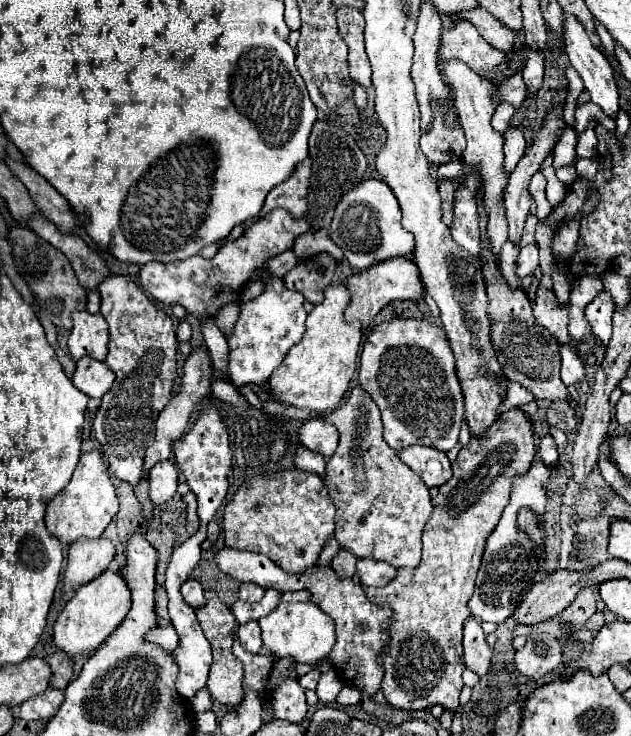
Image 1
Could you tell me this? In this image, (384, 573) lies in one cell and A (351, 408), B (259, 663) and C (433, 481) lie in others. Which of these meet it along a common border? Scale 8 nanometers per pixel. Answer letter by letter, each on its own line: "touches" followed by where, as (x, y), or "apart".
A: touches (379, 559)
B: apart
C: apart

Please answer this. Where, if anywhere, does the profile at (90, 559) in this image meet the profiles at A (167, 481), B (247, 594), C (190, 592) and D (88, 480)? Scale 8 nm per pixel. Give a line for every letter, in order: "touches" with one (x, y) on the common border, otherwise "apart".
A: apart
B: apart
C: apart
D: touches (86, 537)

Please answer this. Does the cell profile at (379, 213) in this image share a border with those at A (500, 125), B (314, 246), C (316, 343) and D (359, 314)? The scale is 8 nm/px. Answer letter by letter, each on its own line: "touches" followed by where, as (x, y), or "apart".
A: apart
B: touches (336, 243)
C: apart
D: touches (383, 261)

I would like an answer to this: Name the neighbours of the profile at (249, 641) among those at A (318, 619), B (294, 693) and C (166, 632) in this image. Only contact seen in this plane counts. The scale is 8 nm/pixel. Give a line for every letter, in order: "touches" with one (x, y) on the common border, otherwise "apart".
A: touches (261, 633)
B: apart
C: apart

